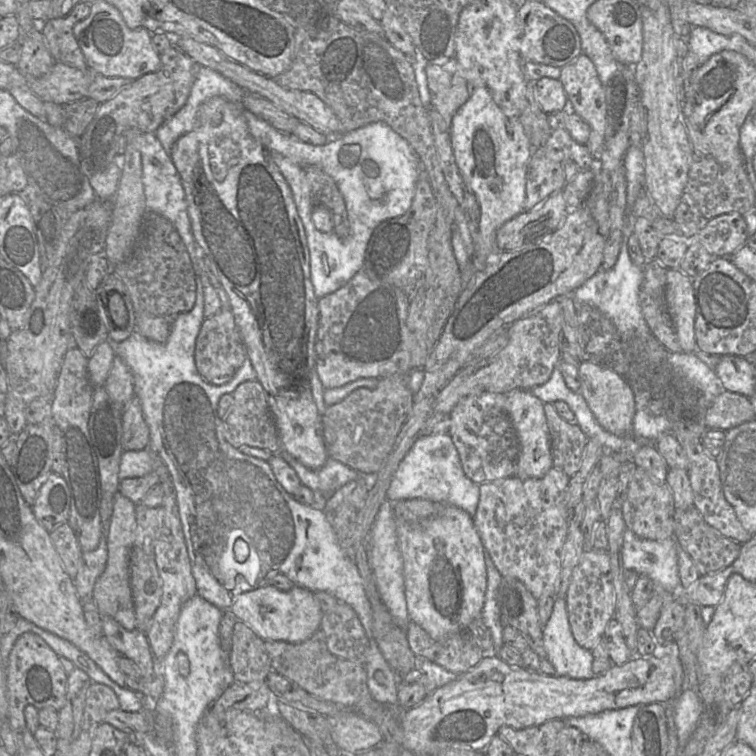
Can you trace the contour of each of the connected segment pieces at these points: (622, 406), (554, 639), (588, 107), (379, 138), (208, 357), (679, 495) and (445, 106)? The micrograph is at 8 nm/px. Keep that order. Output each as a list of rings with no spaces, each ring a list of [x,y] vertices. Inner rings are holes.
[[[582,361],[578,368],[581,393],[599,424],[615,435],[630,434],[636,408],[635,396],[629,383],[611,368],[594,362]]]
[[[555,598],[552,614],[543,627],[543,640],[547,652],[547,660],[555,668],[557,676],[581,680],[591,679],[595,676],[592,670],[594,657],[590,650],[581,647],[576,642],[569,624],[564,598]]]
[[[583,53],[573,62],[560,68],[559,80],[569,100],[569,107],[590,125],[591,133],[586,145],[593,158],[599,160],[607,141],[607,103],[605,86],[601,83],[594,64]]]
[[[244,110],[244,116],[249,132],[271,154],[272,160],[279,168],[292,191],[297,212],[303,222],[307,237],[310,253],[310,278],[314,292],[318,299],[327,296],[344,286],[362,269],[366,247],[374,229],[381,222],[402,216],[409,210],[415,194],[417,181],[421,175],[419,158],[411,145],[384,122],[373,122],[345,134],[328,135],[327,143],[315,146],[300,140],[292,134],[277,130],[249,111]],[[303,166],[319,167],[334,180],[347,208],[350,226],[347,237],[340,238],[334,231],[323,233],[315,227],[312,221],[313,204],[311,189]],[[323,253],[328,257],[327,264],[330,268],[328,274],[324,272],[324,266],[322,267],[321,256]]]
[[[222,305],[212,317],[205,318],[195,345],[195,364],[205,381],[213,385],[224,385],[232,380],[246,356],[242,337],[229,307]]]
[[[669,468],[666,484],[672,492],[676,507],[673,538],[689,554],[700,576],[716,573],[731,565],[739,556],[742,544],[724,536],[716,528],[710,526],[694,507],[693,491],[687,471]]]
[[[455,56],[445,64],[439,65],[427,63],[425,65],[425,72],[431,95],[432,107],[440,112],[447,126],[450,128],[454,114],[470,96],[470,87],[459,71],[459,64],[456,61]]]

